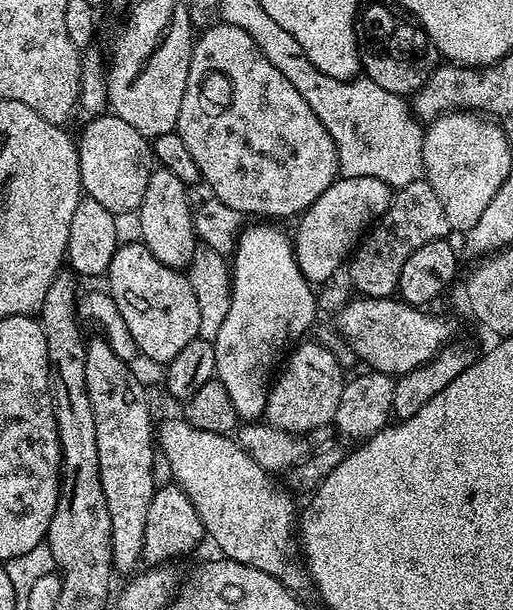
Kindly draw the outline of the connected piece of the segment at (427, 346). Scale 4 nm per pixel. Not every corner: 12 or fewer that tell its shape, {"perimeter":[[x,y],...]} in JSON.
{"perimeter":[[354,298],[338,328],[367,369],[399,377],[454,328],[400,298]]}

